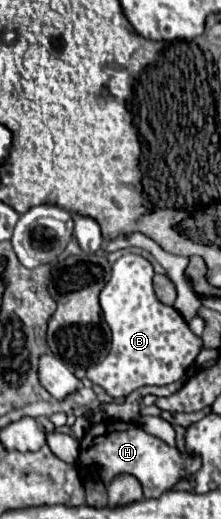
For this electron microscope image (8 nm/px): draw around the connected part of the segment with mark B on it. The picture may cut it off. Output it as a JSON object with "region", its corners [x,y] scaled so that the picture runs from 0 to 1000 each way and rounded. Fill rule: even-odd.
{"region":[[[579,487],[516,507],[507,534],[452,565],[471,615],[507,634],[507,672],[452,703],[389,715],[389,726],[516,769],[561,769],[624,746],[805,734],[914,672],[914,653],[860,638],[824,607],[688,572],[688,534],[679,503]]]}

